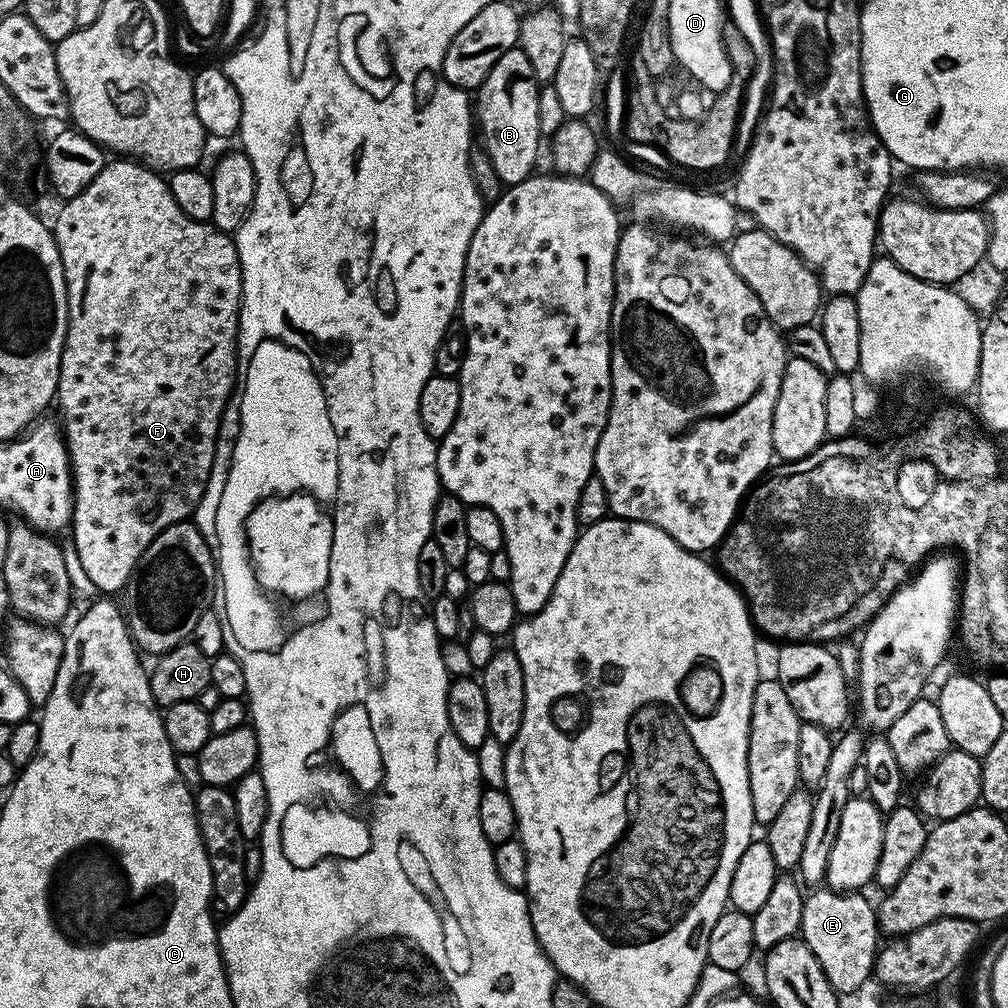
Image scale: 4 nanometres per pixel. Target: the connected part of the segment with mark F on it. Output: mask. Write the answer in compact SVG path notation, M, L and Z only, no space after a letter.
M116 158L113 160L116 160L113 164L112 161L105 163L104 169L98 174L98 178L94 178L94 182L90 182L90 186L86 186L86 190L82 190L82 194L65 200L59 205L61 207L60 213L56 216L56 224L54 223L54 235L58 246L58 254L62 258L62 270L66 282L66 294L68 295L68 329L66 330L64 349L60 359L55 403L60 404L61 417L59 416L59 419L62 421L64 440L68 443L68 460L72 464L72 523L70 533L72 532L72 544L76 547L76 560L80 563L85 578L100 591L97 592L100 594L116 594L125 588L128 585L128 580L132 577L134 566L138 566L138 558L142 558L146 546L150 546L150 542L154 542L154 538L158 538L158 534L162 534L162 530L166 530L166 526L174 526L178 522L189 519L200 508L200 499L206 490L206 482L210 478L210 470L214 462L216 439L220 436L220 423L224 417L224 407L227 406L228 400L233 396L234 389L238 384L238 341L240 339L240 297L242 296L242 274L240 273L240 259L238 258L235 239L229 233L220 232L212 227L211 223L195 220L186 214L182 214L182 210L178 210L178 202L174 202L174 194L170 194L167 179L159 171L153 170L132 158Z

